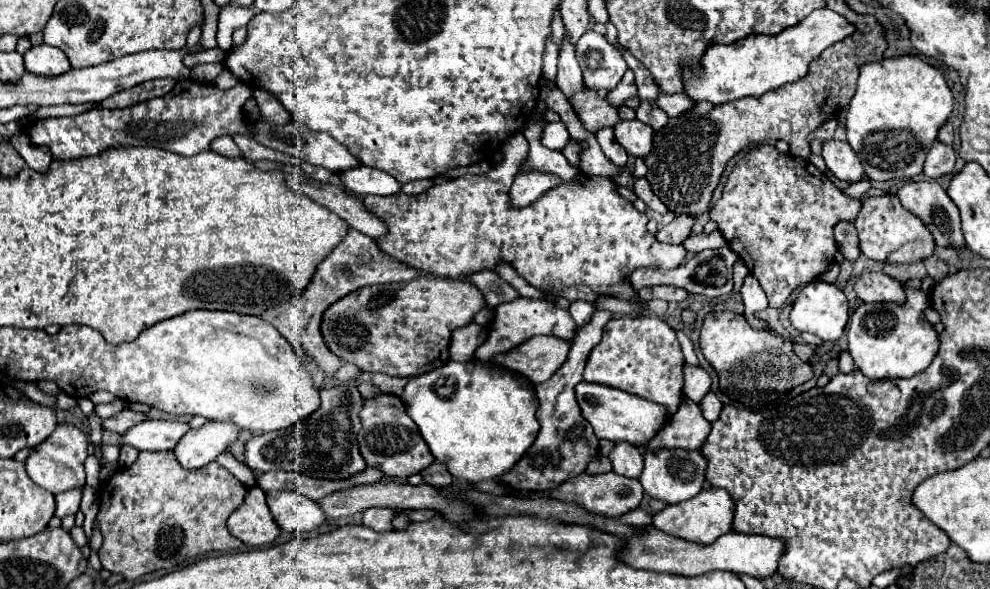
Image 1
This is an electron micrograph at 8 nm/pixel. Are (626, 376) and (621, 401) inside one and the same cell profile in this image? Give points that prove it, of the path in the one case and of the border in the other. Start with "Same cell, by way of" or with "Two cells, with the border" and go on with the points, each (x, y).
Two cells, with the border (583, 381), (605, 384), (610, 386), (610, 388), (617, 388), (618, 390), (640, 396), (641, 399), (661, 404), (666, 409), (666, 414), (669, 417)

